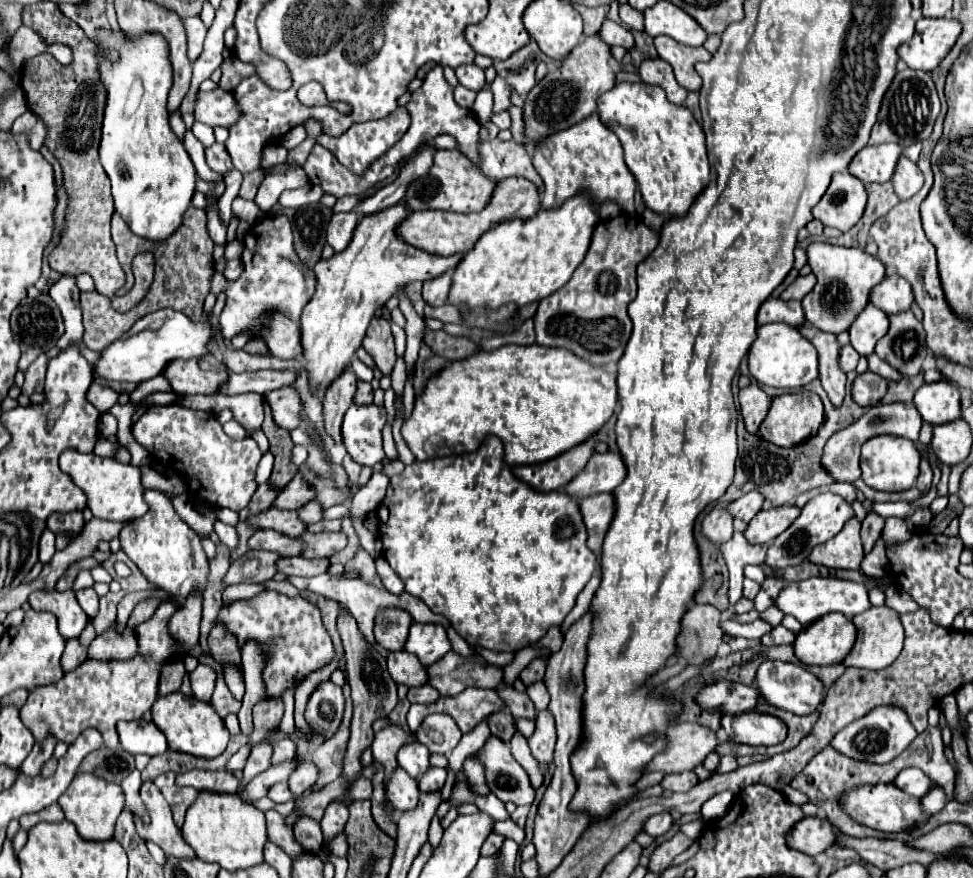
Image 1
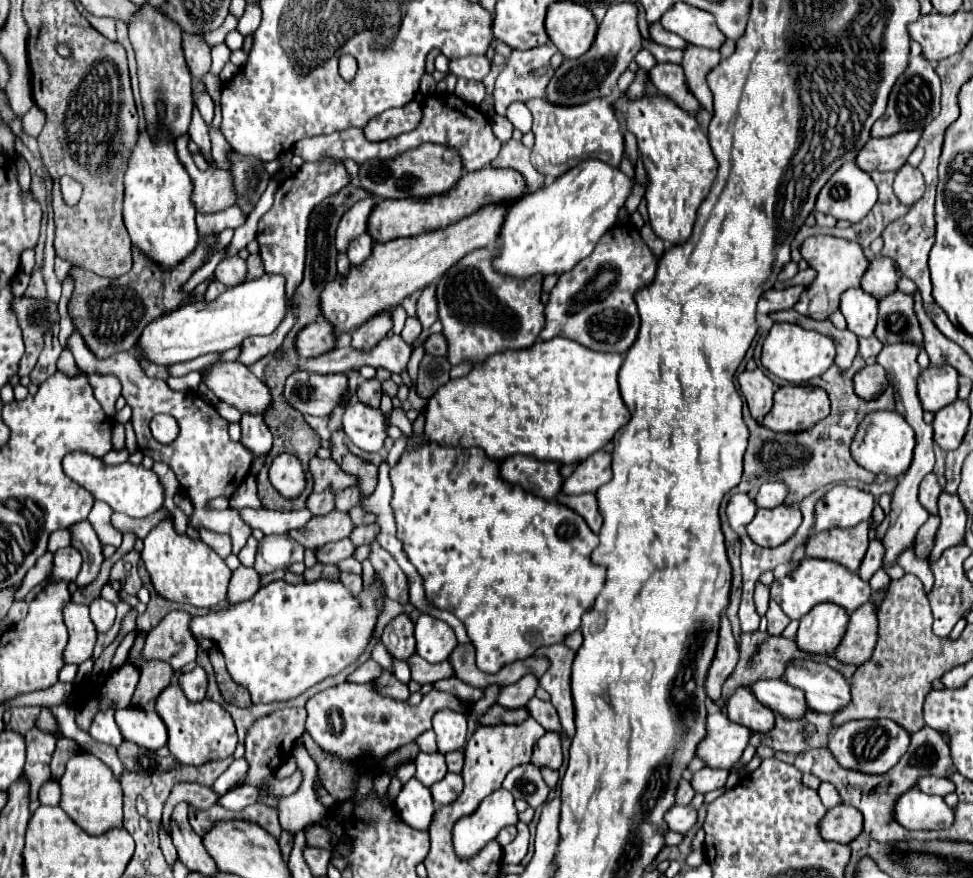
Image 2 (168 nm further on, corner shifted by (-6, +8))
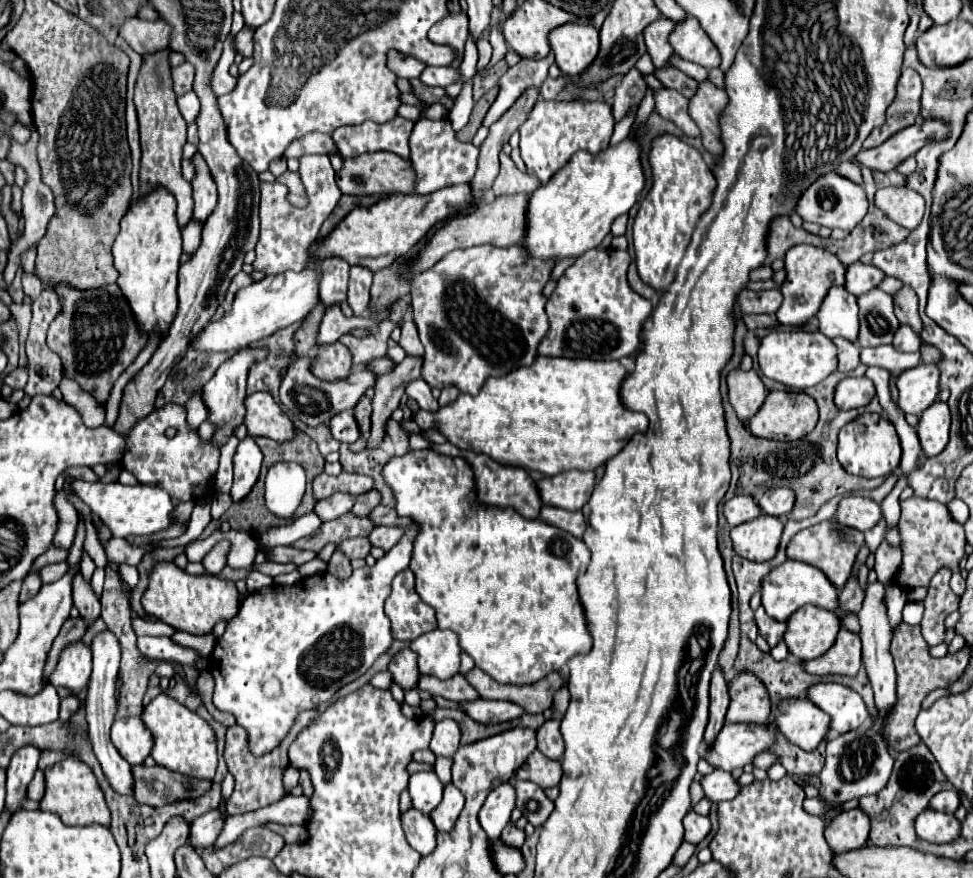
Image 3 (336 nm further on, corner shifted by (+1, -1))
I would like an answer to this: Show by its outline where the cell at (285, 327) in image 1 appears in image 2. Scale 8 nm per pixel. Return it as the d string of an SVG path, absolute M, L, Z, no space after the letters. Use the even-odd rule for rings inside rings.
M320 319L312 325L306 325L298 335L296 335L296 351L300 359L308 359L308 357L318 357L330 349L336 347L336 339L332 333L332 327Z

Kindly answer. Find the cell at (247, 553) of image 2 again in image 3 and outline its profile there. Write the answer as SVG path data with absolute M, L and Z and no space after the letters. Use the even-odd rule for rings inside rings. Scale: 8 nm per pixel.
M251 572L249 578L247 578L247 588L249 592L255 592L255 590L261 590L265 586L271 586L273 584L273 578L267 576L267 574L261 574L261 572Z

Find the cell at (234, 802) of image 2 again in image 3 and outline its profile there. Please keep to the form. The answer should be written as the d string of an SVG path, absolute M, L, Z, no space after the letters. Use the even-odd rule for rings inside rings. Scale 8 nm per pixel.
M211 810L207 814L203 814L201 818L195 818L189 826L189 844L195 850L203 850L213 846L213 842L217 840L217 834L221 832L225 818L219 814L219 810Z

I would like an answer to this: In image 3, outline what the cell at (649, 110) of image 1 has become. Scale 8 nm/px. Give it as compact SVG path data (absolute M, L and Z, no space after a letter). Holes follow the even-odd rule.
M671 134L653 140L649 160L653 168L653 188L641 202L633 222L635 264L639 278L647 286L657 292L665 292L675 280L677 266L689 246L693 228L697 228L699 218L711 206L715 176L699 150Z

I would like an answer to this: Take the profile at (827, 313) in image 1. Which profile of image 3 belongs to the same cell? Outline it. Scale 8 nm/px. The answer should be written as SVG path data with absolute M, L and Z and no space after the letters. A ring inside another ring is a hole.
M811 244L791 246L785 254L785 270L787 270L787 280L781 286L783 304L777 310L777 320L787 326L805 324L809 318L817 314L829 288L845 284L845 266L831 252Z

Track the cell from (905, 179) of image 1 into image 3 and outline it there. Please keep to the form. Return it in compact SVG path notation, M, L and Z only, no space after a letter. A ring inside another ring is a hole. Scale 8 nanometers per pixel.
M901 186L901 188L881 188L875 194L875 204L899 226L915 230L925 212L925 200L921 194Z

